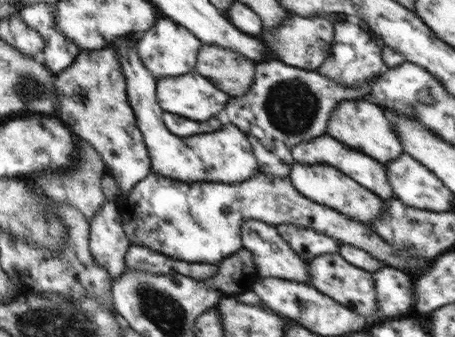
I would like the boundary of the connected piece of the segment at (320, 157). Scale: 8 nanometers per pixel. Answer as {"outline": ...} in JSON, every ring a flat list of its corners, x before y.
{"outline":[[325,134,297,144,292,148,292,157,296,162,307,165,323,164,338,167,340,171,343,171,343,174,350,175,352,179,355,179,355,182,362,183,364,187,367,187,367,190,374,191,383,200,393,198,393,189,387,180,385,163,344,145,332,136]]}

